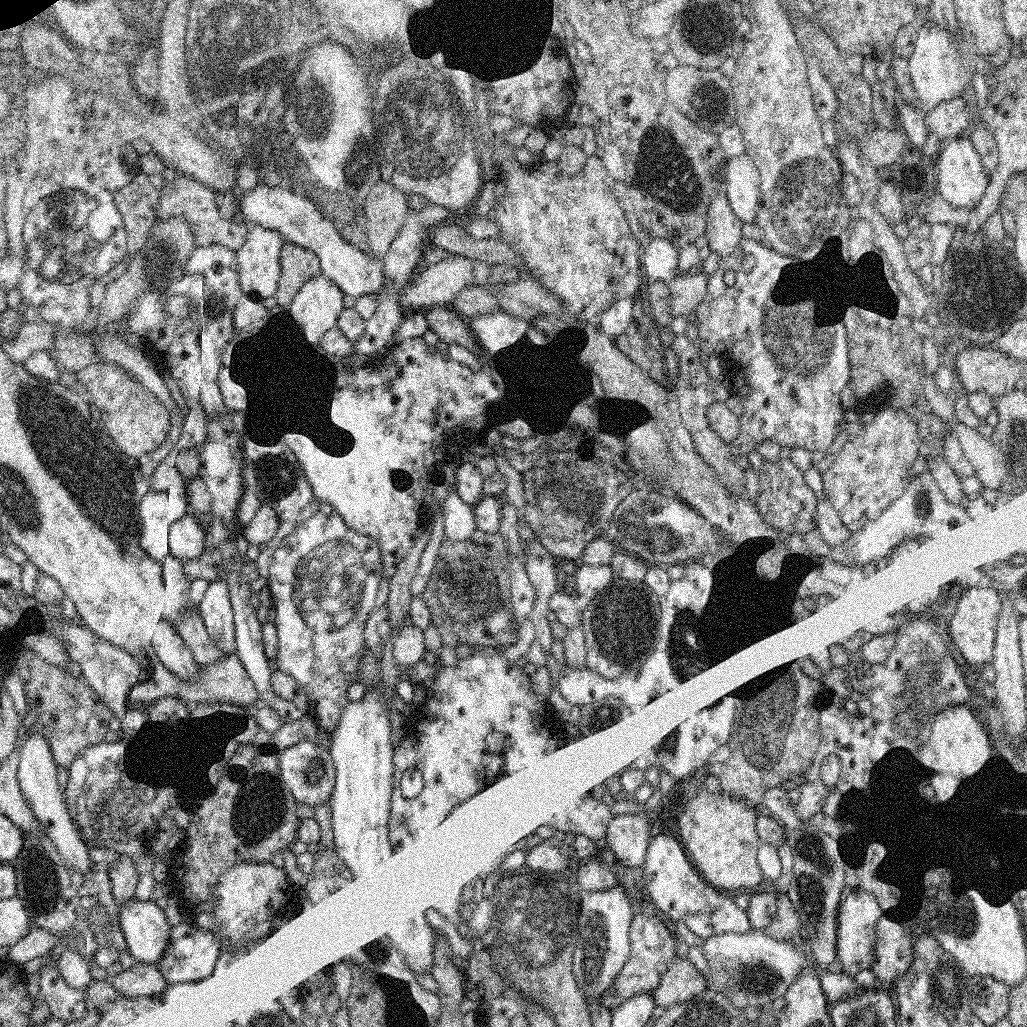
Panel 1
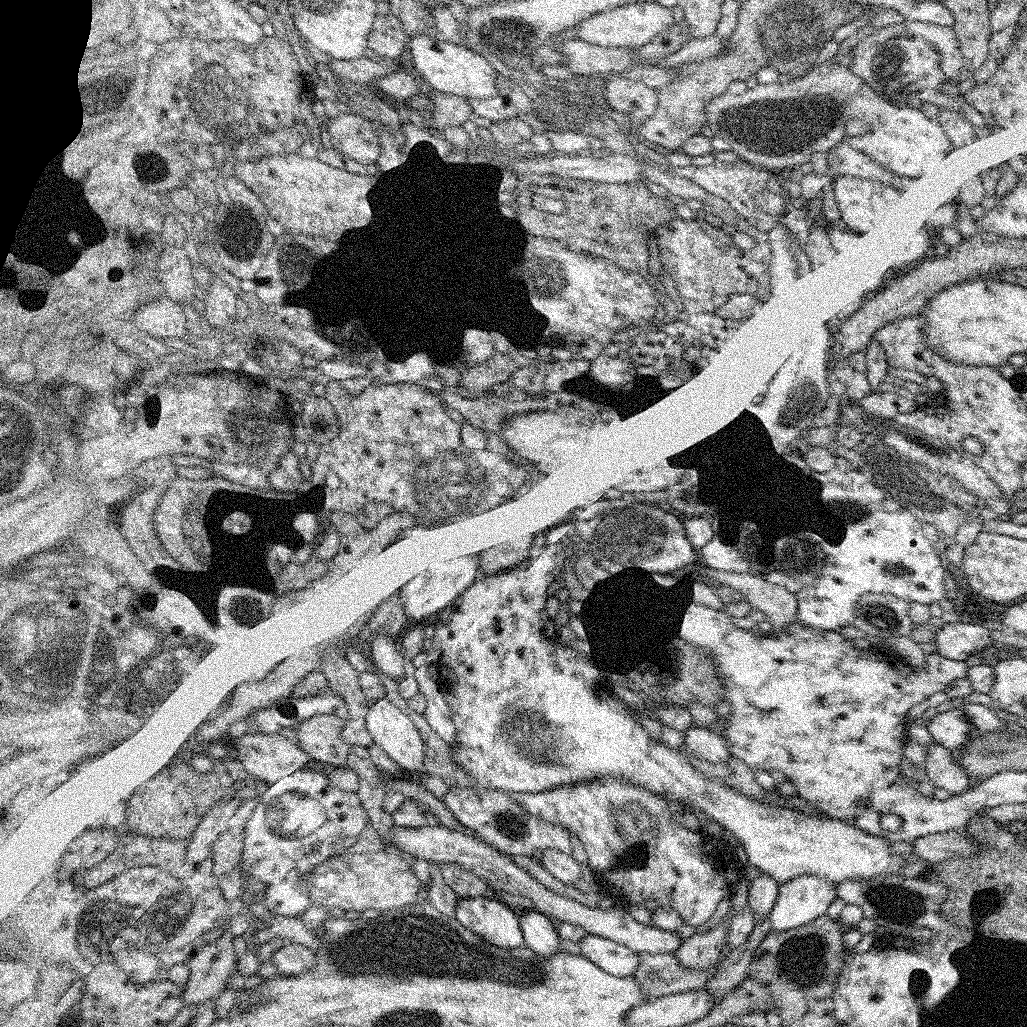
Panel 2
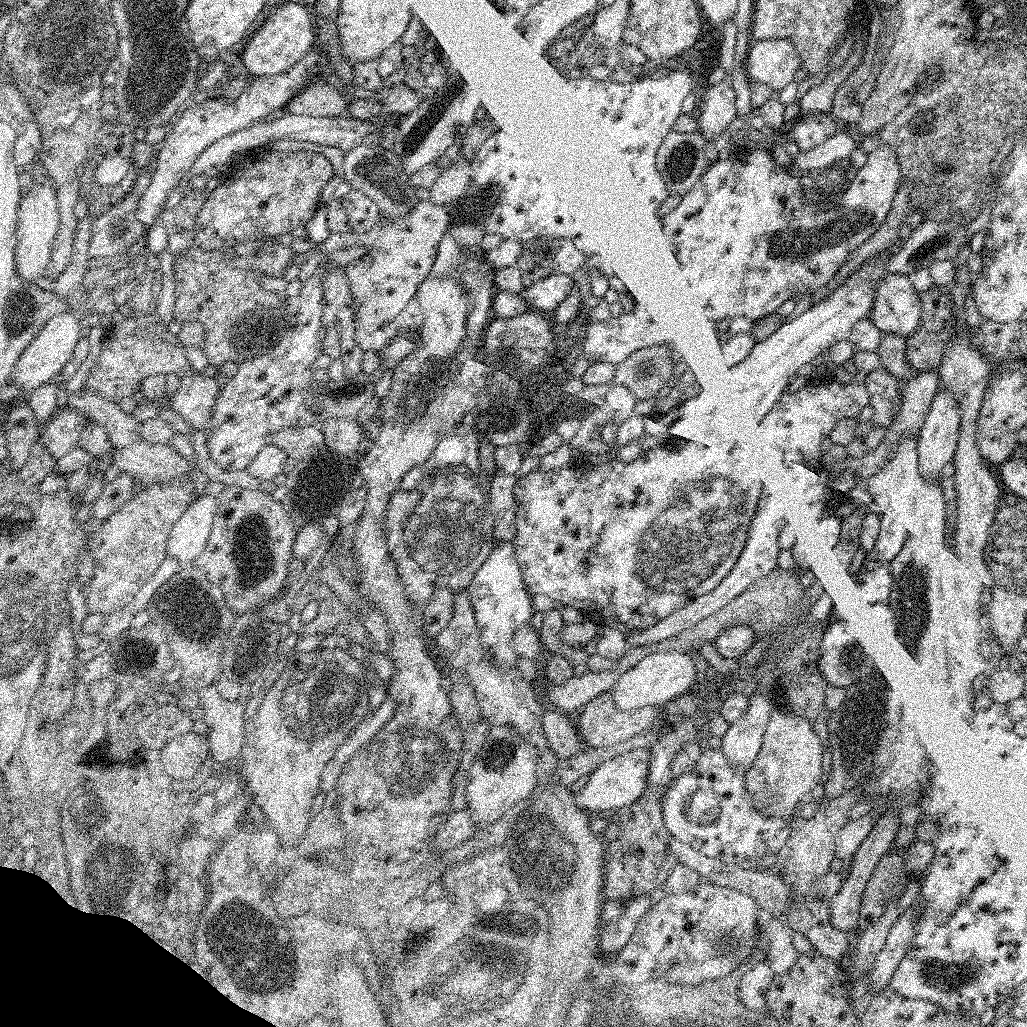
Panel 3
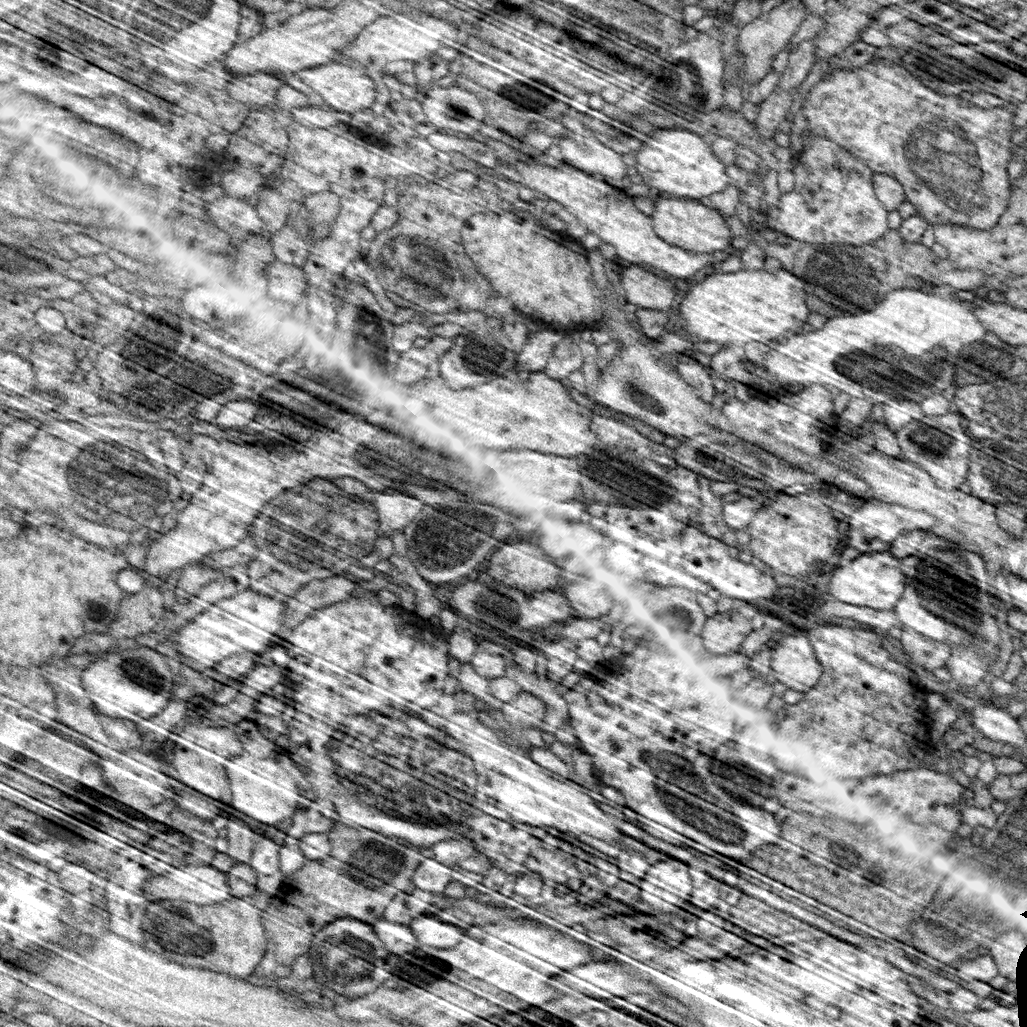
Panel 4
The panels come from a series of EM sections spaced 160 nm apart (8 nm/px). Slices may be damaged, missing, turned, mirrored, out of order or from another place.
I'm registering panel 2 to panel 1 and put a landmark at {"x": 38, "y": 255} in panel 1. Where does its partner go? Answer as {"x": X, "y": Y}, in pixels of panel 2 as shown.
{"x": 154, "y": 940}

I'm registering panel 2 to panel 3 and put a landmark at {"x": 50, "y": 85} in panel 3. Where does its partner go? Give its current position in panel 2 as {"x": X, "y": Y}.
{"x": 743, "y": 35}

